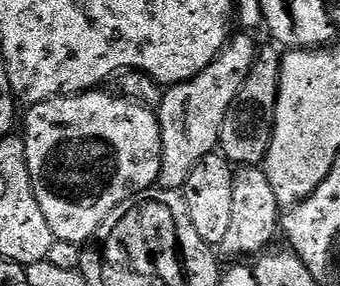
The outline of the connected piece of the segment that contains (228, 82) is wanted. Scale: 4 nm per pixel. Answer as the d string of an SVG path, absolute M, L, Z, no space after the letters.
M235 33L204 72L192 76L192 80L169 87L163 93L162 102L156 107L162 137L162 163L157 180L161 189L181 191L188 176L192 176L192 168L196 168L204 156L218 150L220 124L224 124L224 116L254 63L256 45L250 38L253 37L249 33Z

